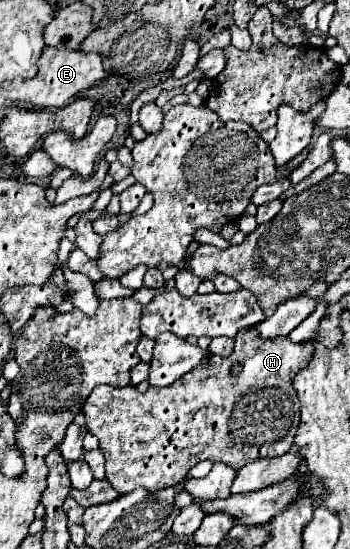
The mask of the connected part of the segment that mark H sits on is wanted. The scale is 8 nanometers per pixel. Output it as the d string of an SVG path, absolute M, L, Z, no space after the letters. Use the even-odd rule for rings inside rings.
M243 328L243 332L235 336L235 348L229 358L207 356L203 364L187 372L183 380L175 380L175 384L163 388L149 386L145 394L131 384L125 388L95 388L83 404L83 414L87 430L99 438L99 448L105 454L109 484L119 494L127 494L139 486L145 486L149 492L157 492L183 482L187 472L203 460L223 462L233 470L239 470L251 460L281 456L293 446L293 438L299 428L299 398L293 388L293 378L301 368L307 368L313 358L313 350L313 342L293 344L289 338L259 340L259 336L255 336L255 328ZM235 362L243 366L237 378L231 376L231 366Z

